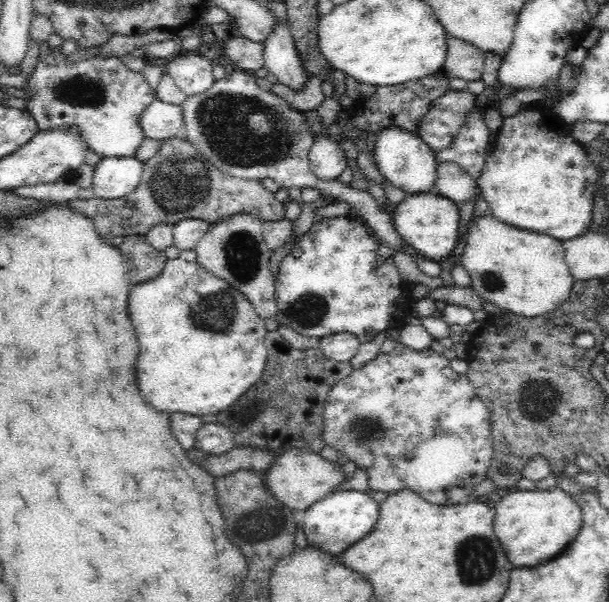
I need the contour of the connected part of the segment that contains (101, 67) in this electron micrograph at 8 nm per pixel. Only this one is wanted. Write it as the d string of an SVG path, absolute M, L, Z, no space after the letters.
M60 46L52 49L51 53L40 58L32 72L26 86L28 97L24 105L37 121L39 130L51 130L68 126L70 130L82 134L88 147L96 155L102 157L132 157L144 139L144 132L140 128L140 115L155 98L154 90L140 72L133 72L117 57L70 57L64 55Z

